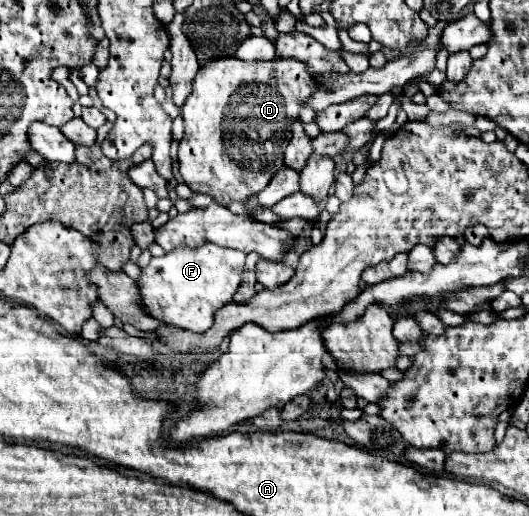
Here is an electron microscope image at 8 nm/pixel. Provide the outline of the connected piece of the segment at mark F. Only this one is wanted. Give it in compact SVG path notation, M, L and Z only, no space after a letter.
M206 243L196 249L182 247L166 253L164 257L152 257L136 279L140 291L138 305L142 305L146 315L158 321L192 333L206 333L214 323L214 313L234 297L244 271L244 259L244 253L218 247L214 243Z

